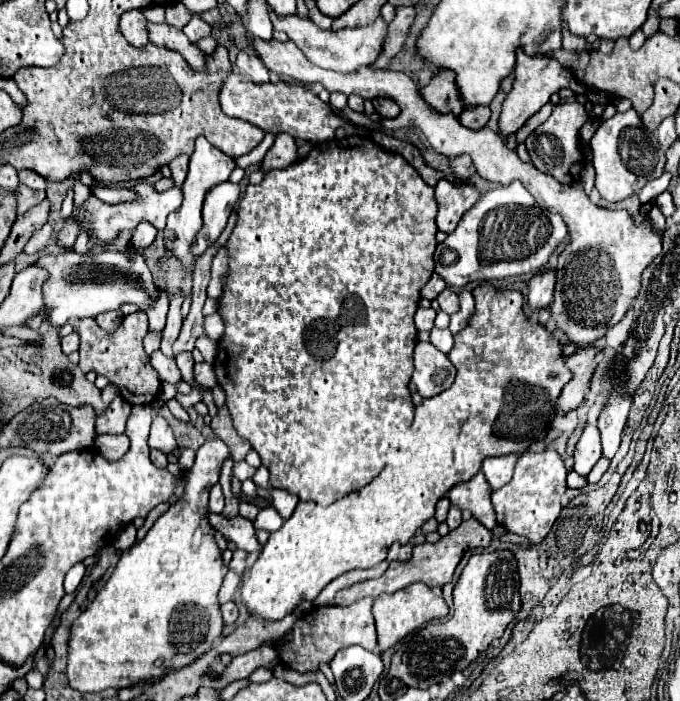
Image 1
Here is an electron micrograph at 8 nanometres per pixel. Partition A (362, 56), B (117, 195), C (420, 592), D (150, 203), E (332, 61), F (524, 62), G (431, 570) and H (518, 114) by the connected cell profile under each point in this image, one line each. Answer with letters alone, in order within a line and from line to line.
A E
B
C
D
F H
G

